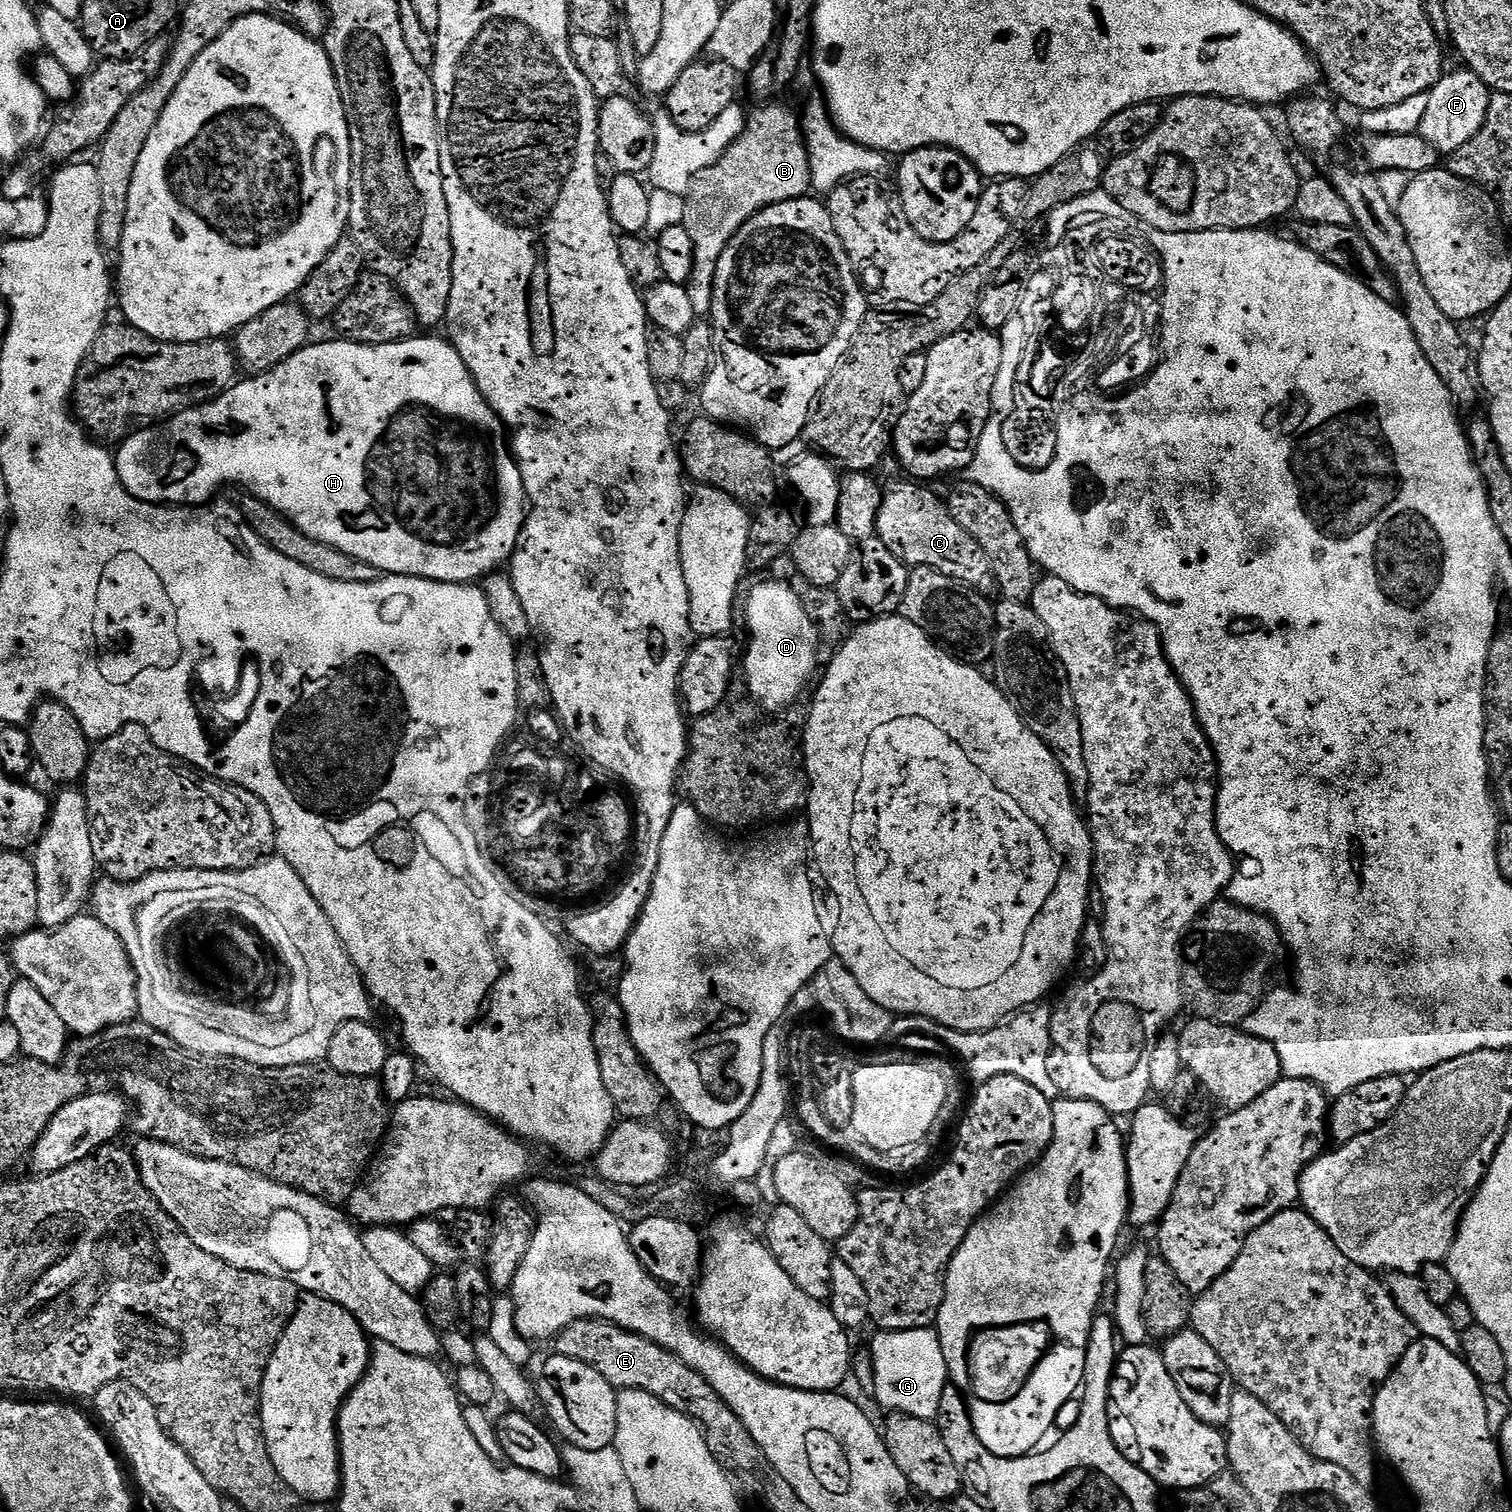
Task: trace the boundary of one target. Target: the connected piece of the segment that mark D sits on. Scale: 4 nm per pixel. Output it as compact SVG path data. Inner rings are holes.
M768 578L765 584L756 584L752 588L752 593L748 596L748 649L744 652L744 660L742 656L742 668L744 664L744 680L748 683L751 699L759 702L765 709L784 708L794 705L794 698L796 696L796 688L800 688L800 684L809 682L807 679L808 669L815 666L818 662L816 656L816 648L818 649L818 633L816 625L813 623L808 611L804 609L804 601L800 598L800 593L791 583L781 582L775 578Z

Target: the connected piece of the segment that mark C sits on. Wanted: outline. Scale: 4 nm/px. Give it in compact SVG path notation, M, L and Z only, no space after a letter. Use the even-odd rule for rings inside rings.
M907 479L883 489L882 506L878 510L876 536L903 564L918 568L935 568L947 576L955 576L957 580L974 588L978 592L992 594L997 591L996 579L990 566L990 558L954 522L948 512L947 503L931 492L931 487L920 482L909 482ZM905 480L905 481L904 481ZM912 483L912 484L907 484Z

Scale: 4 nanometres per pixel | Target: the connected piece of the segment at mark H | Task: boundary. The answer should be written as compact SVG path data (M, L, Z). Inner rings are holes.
M416 334L393 344L353 344L343 338L336 338L333 344L312 342L274 366L271 372L247 378L249 380L233 383L215 400L175 413L167 421L168 428L148 426L145 432L133 431L125 436L117 447L121 448L115 449L114 459L118 478L128 493L147 504L199 506L209 503L219 488L241 484L252 491L249 493L253 497L283 514L295 528L302 530L302 534L326 542L326 546L334 546L342 550L342 554L350 554L390 576L417 576L443 584L471 584L483 581L511 561L530 507L528 491L524 489L520 466L512 455L510 436L499 414L486 402L470 370L466 370L466 362L462 362L458 350L447 339L439 340L436 334Z

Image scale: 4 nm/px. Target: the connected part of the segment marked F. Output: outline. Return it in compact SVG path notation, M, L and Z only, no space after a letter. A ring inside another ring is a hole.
M1450 72L1441 75L1428 93L1426 114L1418 129L1418 135L1430 142L1430 146L1434 146L1441 154L1457 152L1462 146L1466 146L1466 142L1470 142L1470 138L1474 138L1474 134L1478 134L1480 127L1486 122L1490 99L1490 89L1473 72Z

